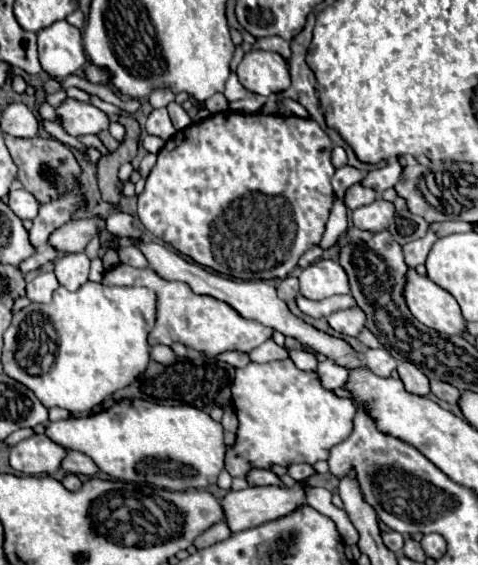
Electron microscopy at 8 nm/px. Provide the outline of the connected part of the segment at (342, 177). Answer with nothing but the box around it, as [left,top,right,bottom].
[333,165,363,197]

